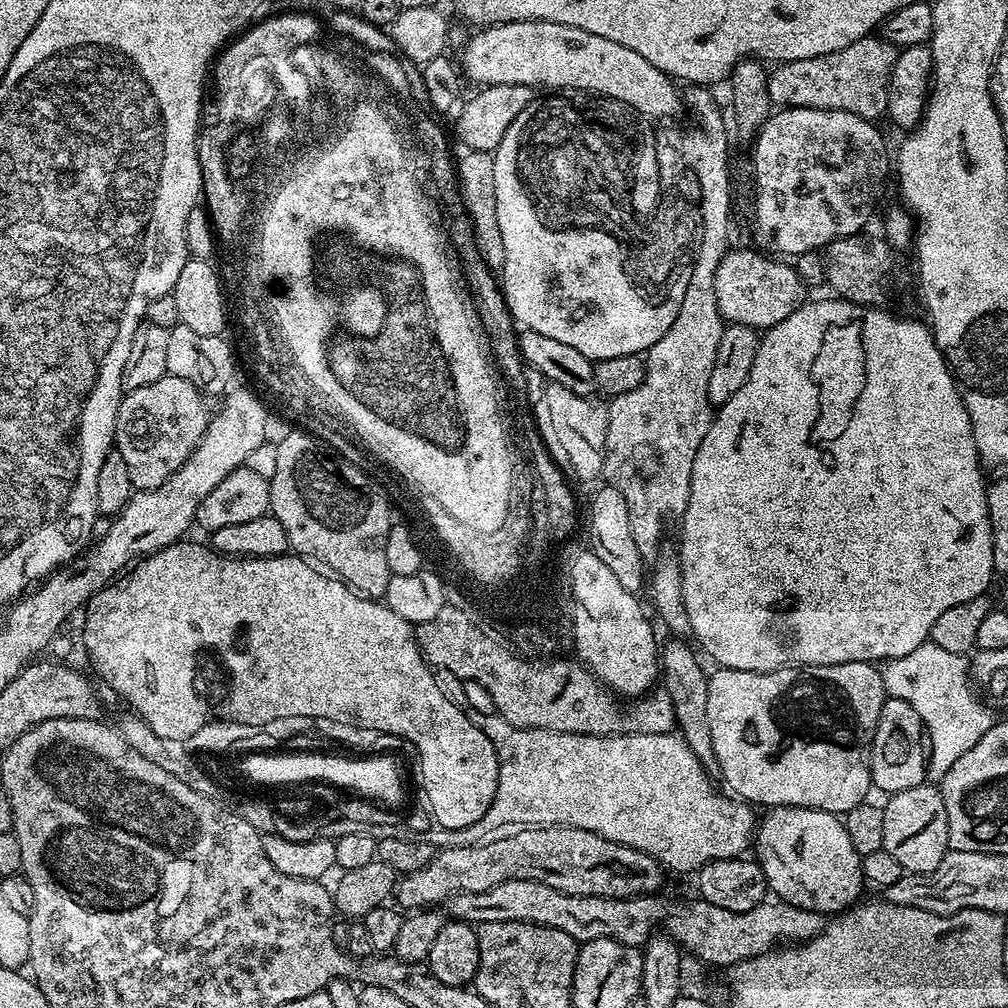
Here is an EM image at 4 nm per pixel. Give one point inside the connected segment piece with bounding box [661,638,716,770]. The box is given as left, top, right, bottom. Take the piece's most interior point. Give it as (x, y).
(683, 677)

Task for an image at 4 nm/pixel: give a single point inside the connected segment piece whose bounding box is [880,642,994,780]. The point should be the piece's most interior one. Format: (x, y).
(938, 684)

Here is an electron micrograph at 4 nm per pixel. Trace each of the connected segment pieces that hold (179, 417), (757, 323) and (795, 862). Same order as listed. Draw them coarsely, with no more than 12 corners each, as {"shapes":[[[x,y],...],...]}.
{"shapes":[[[169,375],[123,393],[114,451],[162,486],[206,434],[205,393]],[[733,247],[714,270],[728,324],[767,330],[805,303],[791,263]],[[770,808],[755,859],[771,895],[844,914],[866,888],[835,812]]]}

